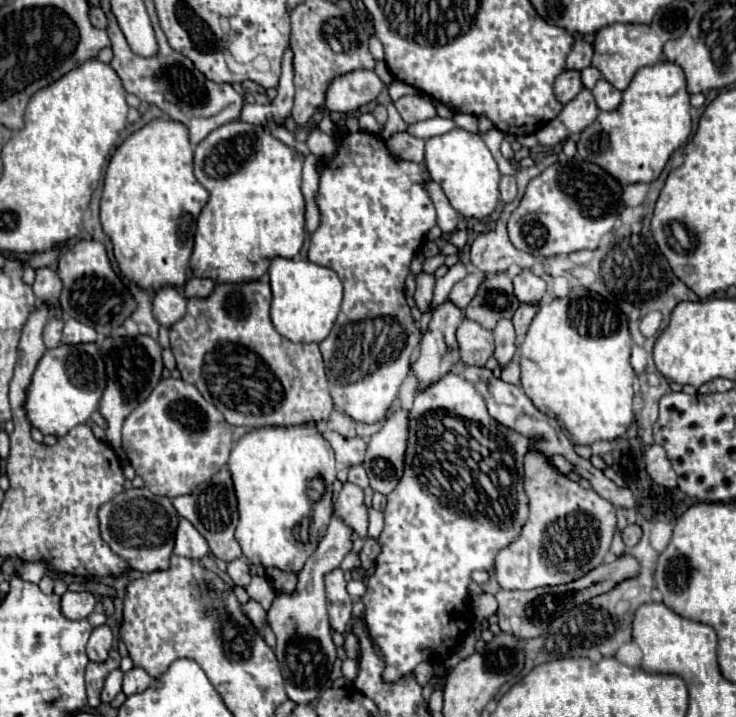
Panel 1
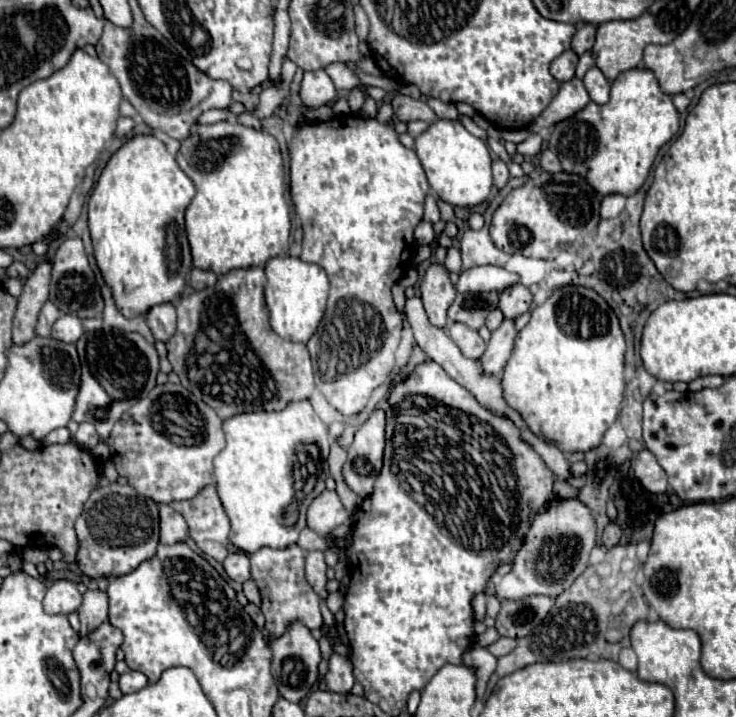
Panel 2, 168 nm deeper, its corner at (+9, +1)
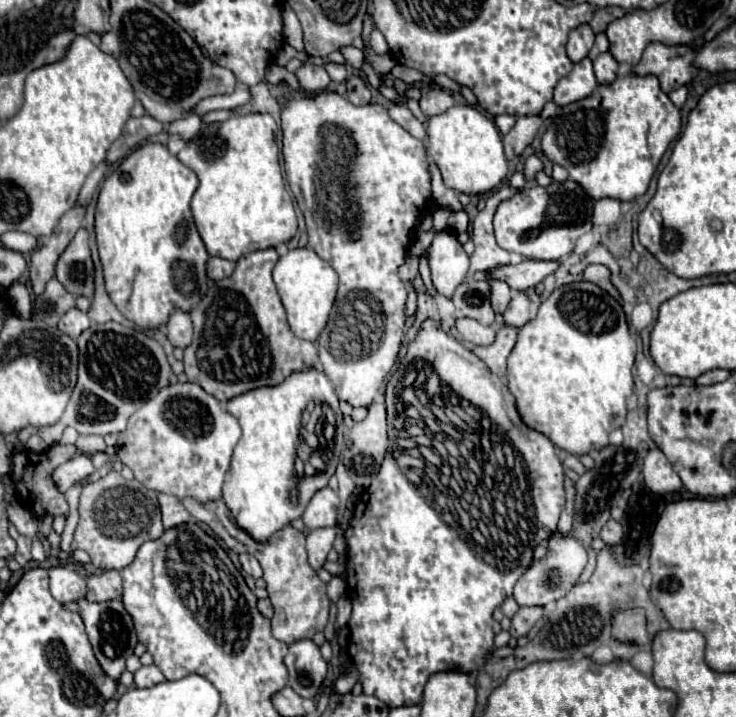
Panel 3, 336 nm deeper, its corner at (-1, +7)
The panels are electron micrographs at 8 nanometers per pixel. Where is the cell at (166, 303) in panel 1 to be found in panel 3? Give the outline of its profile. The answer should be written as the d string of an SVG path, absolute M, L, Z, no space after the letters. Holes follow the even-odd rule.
M177 310L171 314L169 322L167 322L167 338L175 348L187 348L187 344L191 344L191 336L193 336L193 324L189 314Z

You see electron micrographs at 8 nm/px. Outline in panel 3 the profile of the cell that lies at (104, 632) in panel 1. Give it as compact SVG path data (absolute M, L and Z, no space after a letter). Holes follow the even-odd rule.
M105 570L101 574L91 574L87 582L87 600L107 602L121 598L121 574L117 570Z

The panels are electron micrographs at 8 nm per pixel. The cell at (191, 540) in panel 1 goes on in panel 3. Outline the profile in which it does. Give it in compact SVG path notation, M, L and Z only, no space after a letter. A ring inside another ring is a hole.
M157 494L157 498L159 498L159 508L161 508L165 528L173 528L189 520L189 512L185 510L179 498L171 494Z

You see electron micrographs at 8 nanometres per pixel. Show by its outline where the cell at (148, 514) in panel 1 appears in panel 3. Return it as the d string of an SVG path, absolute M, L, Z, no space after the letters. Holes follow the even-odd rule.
M111 470L107 476L89 482L79 496L79 524L75 528L73 534L73 542L71 542L71 550L85 550L91 556L91 564L95 568L101 570L123 570L125 566L129 566L137 554L137 548L147 542L147 540L155 540L163 534L163 524L161 524L161 512L159 512L159 502L157 502L157 492L145 488L143 484L139 484L139 480L125 480L119 472Z

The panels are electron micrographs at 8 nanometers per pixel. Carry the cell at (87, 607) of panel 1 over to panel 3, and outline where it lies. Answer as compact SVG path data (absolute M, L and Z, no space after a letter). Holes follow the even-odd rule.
M55 566L49 570L49 588L57 602L75 602L85 596L85 580L63 566Z

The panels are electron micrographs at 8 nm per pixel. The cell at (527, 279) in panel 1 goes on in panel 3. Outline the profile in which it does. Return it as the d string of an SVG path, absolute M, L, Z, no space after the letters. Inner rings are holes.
M515 292L513 298L511 298L511 304L507 306L505 314L503 314L503 320L507 326L513 326L513 328L521 328L523 324L527 324L531 318L529 314L529 298L525 292Z

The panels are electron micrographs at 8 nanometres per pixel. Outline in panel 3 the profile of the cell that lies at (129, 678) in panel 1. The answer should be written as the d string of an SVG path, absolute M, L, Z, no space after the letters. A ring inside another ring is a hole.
M141 666L135 672L135 686L137 688L149 688L149 686L155 686L163 680L165 680L165 676L161 674L161 670L157 666Z

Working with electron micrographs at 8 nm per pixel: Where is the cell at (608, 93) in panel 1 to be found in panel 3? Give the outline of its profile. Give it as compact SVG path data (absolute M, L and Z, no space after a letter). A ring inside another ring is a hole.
M603 52L593 60L593 68L595 68L595 76L597 76L599 84L611 84L617 76L619 64L609 52Z

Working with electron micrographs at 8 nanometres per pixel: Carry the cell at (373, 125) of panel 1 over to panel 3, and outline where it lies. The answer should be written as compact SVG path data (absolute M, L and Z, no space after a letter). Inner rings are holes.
M341 46L339 48L339 52L343 54L343 58L345 58L345 62L347 64L351 64L353 68L361 68L361 60L363 60L363 50L361 48L357 48L357 46Z

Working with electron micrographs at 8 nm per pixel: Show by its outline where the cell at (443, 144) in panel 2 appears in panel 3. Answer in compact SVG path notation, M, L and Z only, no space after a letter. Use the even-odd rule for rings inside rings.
M455 104L443 114L431 116L427 122L427 152L439 166L445 186L465 192L481 194L497 188L507 176L507 158L503 152L501 134L491 118L477 106Z

